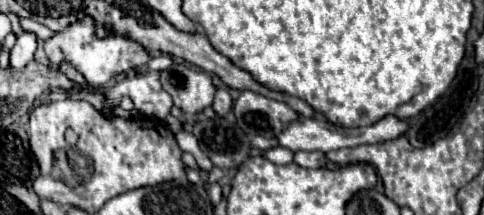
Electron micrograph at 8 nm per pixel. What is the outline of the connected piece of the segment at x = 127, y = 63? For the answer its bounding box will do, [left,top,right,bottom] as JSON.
[46,16,150,88]

